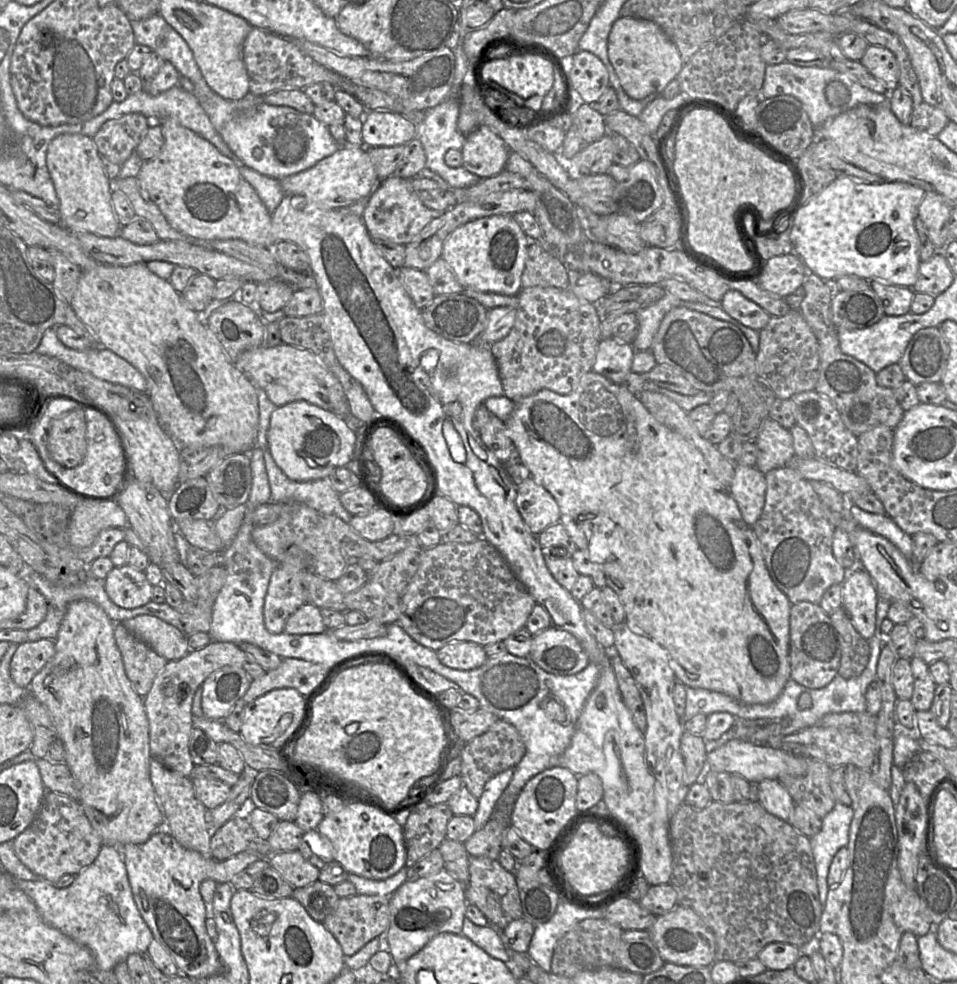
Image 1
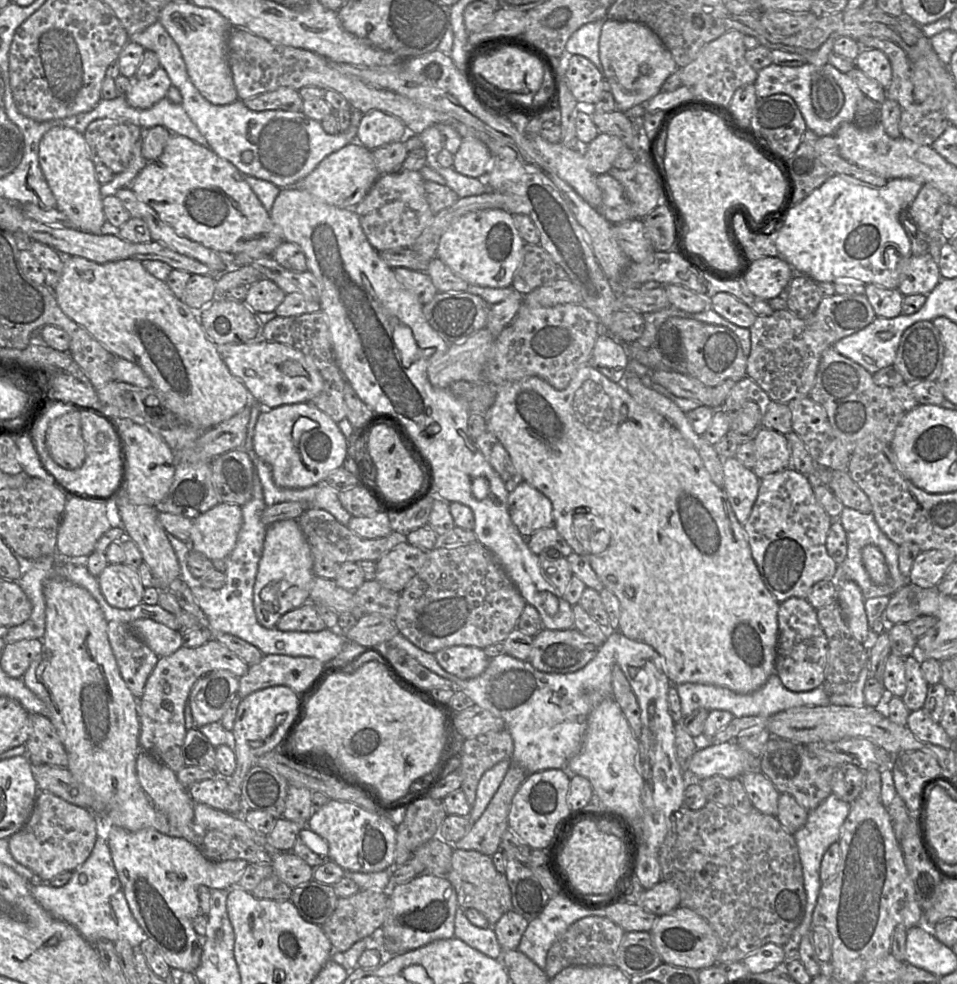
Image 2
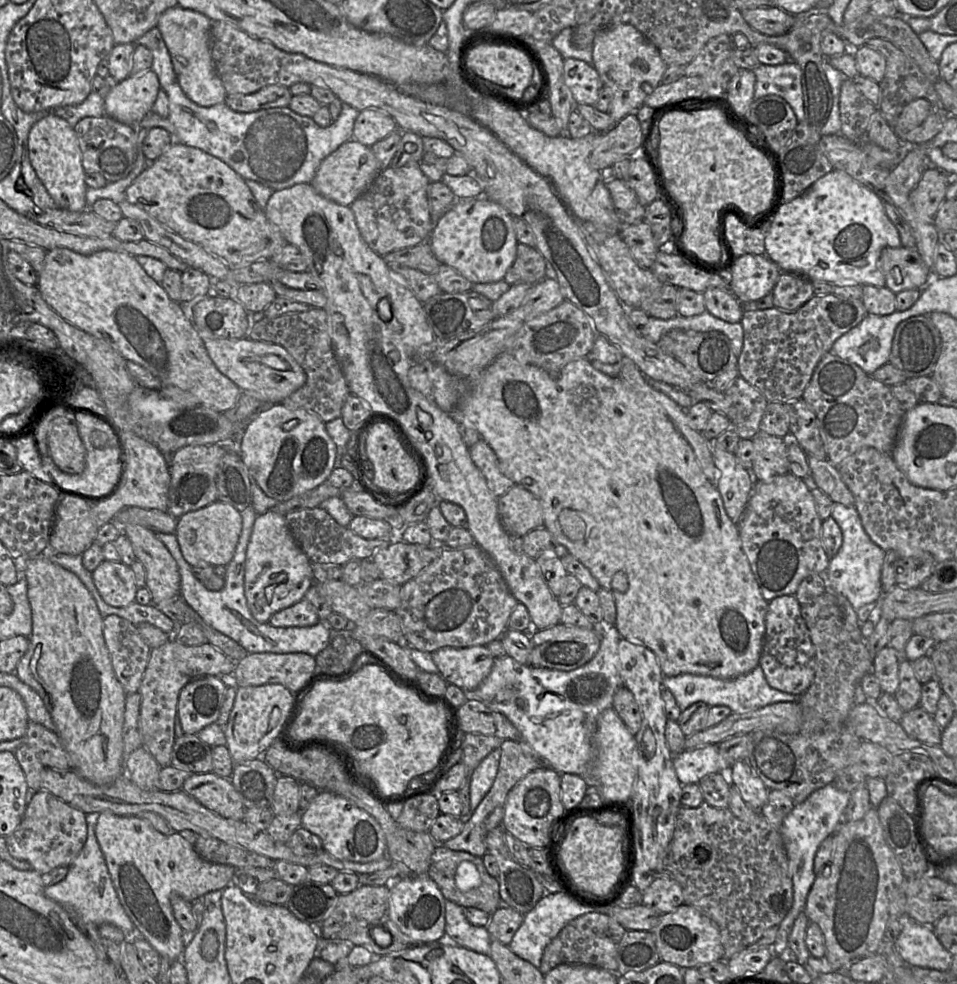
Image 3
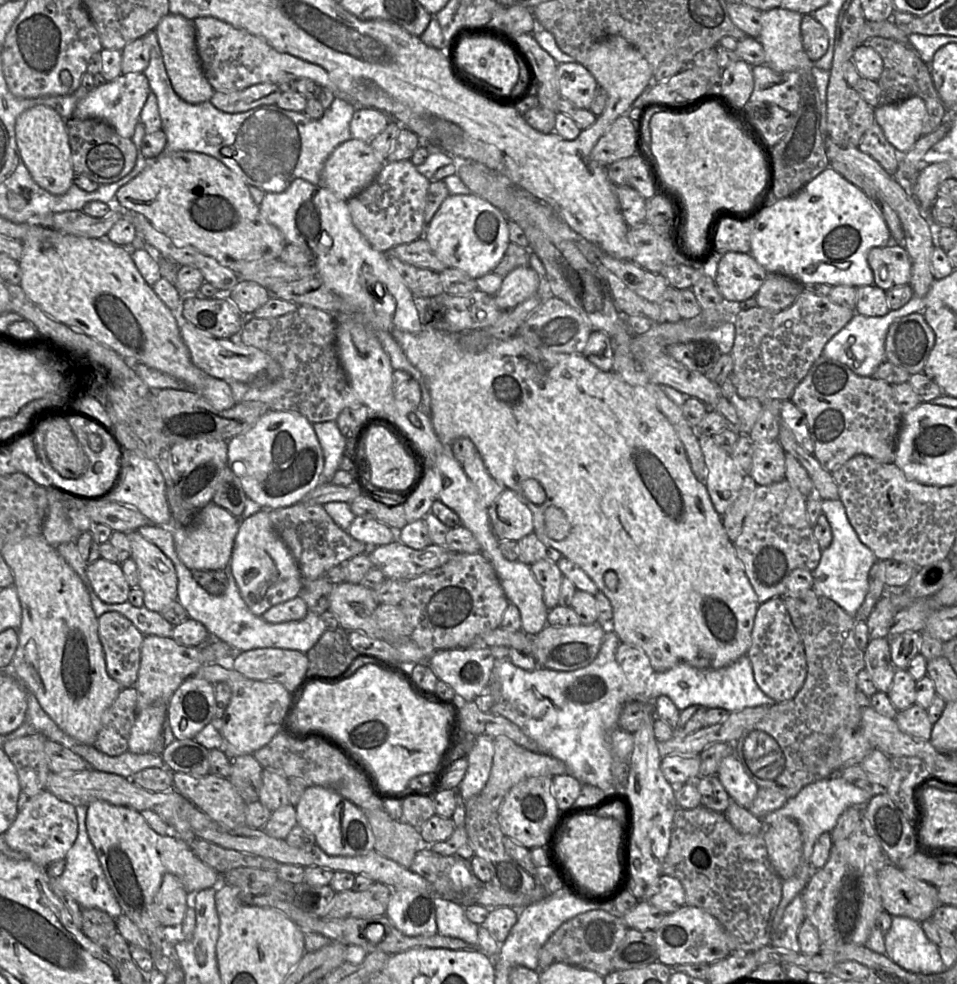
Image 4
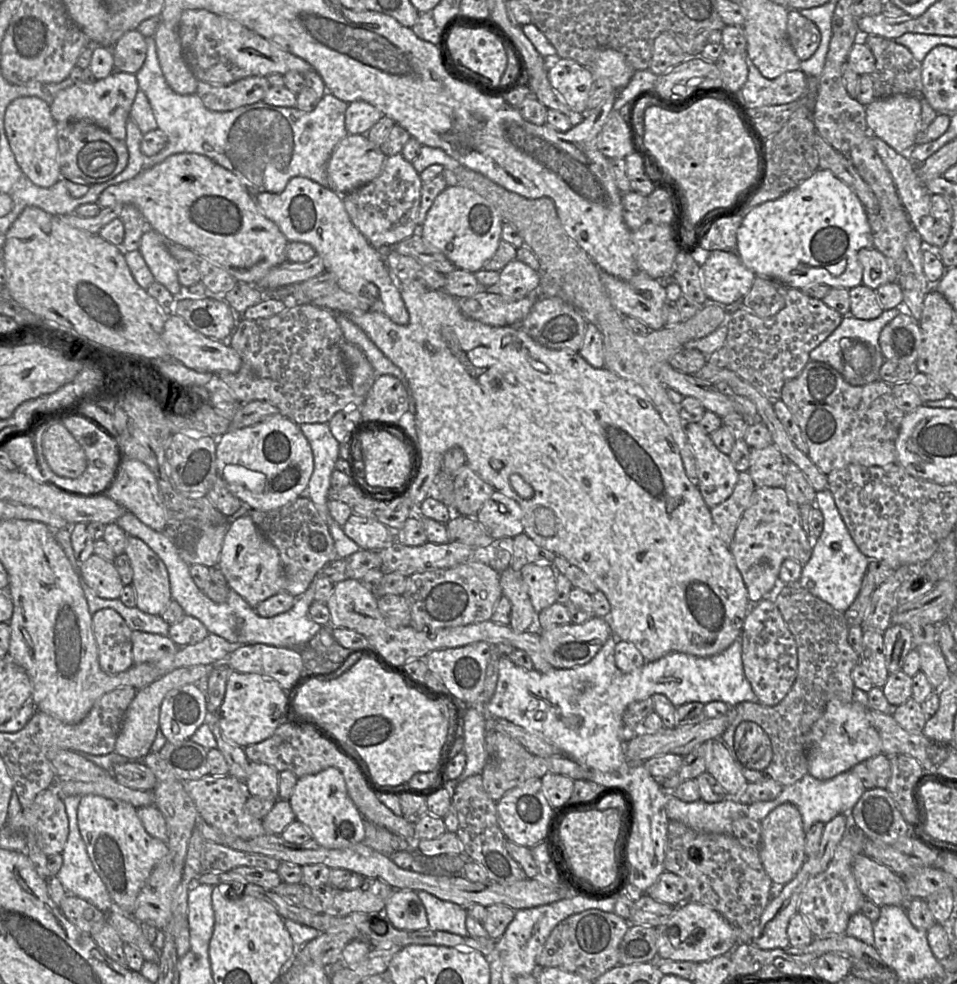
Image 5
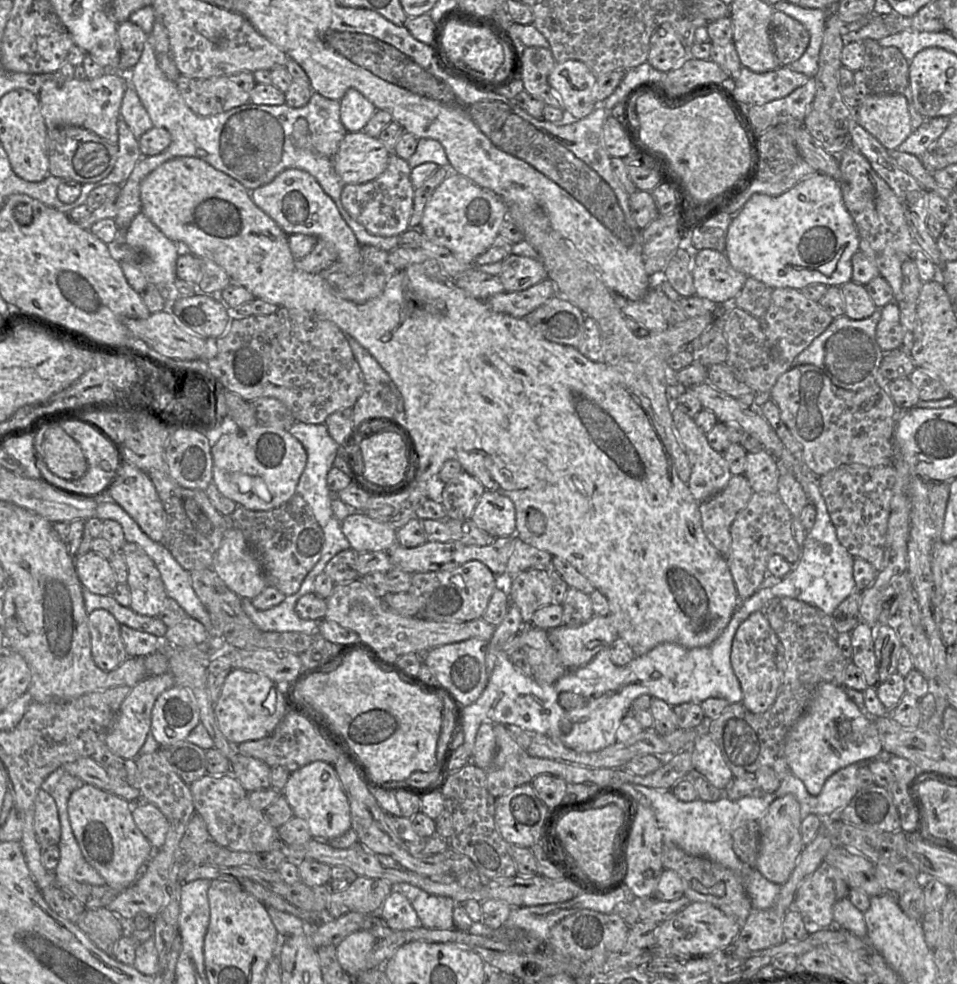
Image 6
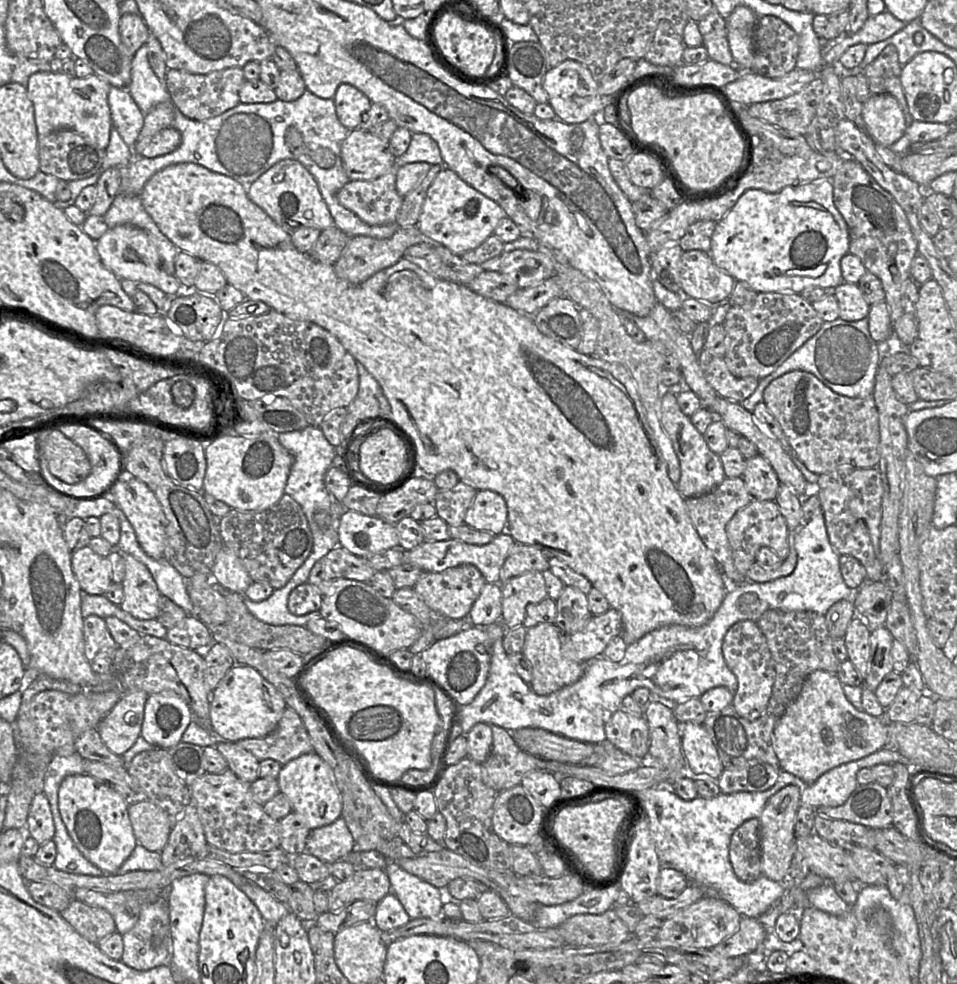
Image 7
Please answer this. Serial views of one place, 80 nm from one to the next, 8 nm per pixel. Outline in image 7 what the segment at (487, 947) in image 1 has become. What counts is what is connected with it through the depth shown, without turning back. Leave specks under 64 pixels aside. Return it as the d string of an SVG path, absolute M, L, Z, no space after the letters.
M396 861L385 867L391 892L399 899L411 919L445 917L442 907L454 899L446 888L435 887L404 870Z

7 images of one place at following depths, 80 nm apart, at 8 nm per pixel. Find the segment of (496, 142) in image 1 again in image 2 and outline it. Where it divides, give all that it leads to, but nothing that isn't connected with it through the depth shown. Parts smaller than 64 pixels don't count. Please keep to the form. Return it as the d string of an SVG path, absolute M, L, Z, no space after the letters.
M466 137L454 154L453 168L465 176L484 180L493 168L493 158L484 142Z

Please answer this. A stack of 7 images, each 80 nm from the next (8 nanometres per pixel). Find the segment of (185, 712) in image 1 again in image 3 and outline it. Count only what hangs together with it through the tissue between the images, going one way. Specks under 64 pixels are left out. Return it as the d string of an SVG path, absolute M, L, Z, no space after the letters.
M175 639L150 651L147 667L139 687L139 732L143 747L146 747L161 767L171 765L173 746L176 740L175 718L182 688L195 678L206 675L230 678L236 662L220 650L205 642L196 646L184 646Z

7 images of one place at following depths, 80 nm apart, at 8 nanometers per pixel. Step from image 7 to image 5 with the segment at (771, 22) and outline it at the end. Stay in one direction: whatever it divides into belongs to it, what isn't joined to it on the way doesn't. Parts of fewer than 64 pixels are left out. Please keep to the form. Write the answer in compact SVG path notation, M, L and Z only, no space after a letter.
M788 9L787 33L789 41L797 57L801 61L811 58L821 43L821 33L814 22L802 16L798 10Z

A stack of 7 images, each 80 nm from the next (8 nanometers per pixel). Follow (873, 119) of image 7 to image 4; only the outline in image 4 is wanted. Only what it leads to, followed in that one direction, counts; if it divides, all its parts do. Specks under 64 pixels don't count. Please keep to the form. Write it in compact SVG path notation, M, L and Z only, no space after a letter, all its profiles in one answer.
M919 97L880 104L874 108L874 121L886 139L901 152L909 150L921 136L925 117L925 102Z

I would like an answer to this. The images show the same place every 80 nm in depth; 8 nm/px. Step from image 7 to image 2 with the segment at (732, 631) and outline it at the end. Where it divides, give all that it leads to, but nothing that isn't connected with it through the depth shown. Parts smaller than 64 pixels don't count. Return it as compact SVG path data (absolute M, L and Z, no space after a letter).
M791 597L779 603L775 672L785 688L804 692L818 688L824 682L827 638L817 620L816 609L803 598Z

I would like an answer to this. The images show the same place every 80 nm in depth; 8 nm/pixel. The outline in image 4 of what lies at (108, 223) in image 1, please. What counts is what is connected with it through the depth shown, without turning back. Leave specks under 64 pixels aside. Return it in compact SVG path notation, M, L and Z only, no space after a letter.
M35 105L22 112L15 123L16 151L28 169L35 183L53 195L62 195L73 185L75 173L72 168L71 150L68 141L65 121L52 108L45 105Z

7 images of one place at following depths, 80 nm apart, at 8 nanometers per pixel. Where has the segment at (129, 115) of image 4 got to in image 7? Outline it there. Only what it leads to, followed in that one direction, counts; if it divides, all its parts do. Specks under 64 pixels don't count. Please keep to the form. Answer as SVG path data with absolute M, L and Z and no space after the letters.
M36 72L30 76L25 87L33 103L38 136L58 129L70 129L97 148L107 147L112 129L108 105L111 85L105 80L95 74L78 78L62 72Z

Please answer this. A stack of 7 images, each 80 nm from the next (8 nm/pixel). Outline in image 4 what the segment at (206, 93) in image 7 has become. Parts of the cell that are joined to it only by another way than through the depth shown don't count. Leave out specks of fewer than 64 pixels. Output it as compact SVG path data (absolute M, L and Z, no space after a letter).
M260 83L230 93L215 91L209 102L222 112L241 113L264 105L275 105L281 94L276 84Z

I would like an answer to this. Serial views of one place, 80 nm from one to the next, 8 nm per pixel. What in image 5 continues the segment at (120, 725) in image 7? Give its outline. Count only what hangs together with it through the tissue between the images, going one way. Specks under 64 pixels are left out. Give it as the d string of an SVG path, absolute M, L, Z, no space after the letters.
M196 665L177 668L138 689L136 695L128 706L117 736L114 752L130 760L141 760L151 752L151 745L159 731L160 706L166 694L172 689L186 684L199 684L206 680L213 665Z

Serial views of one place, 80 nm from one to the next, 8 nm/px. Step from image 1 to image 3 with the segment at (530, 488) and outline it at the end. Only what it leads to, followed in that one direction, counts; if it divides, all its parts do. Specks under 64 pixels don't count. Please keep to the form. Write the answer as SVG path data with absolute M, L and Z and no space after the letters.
M514 485L498 498L497 511L501 525L511 537L525 536L543 527L543 511L539 500L528 490Z

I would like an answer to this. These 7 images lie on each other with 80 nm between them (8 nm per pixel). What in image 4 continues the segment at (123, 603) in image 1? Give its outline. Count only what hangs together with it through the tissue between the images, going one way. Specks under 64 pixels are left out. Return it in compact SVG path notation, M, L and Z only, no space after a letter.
M98 558L86 566L89 582L101 601L121 604L127 601L131 587L122 572L120 563Z

